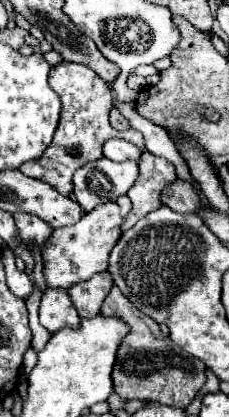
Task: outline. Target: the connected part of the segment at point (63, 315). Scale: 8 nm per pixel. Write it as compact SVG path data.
M47 289L41 297L39 321L49 333L57 333L63 327L79 327L79 313L73 307L73 301L67 289Z

